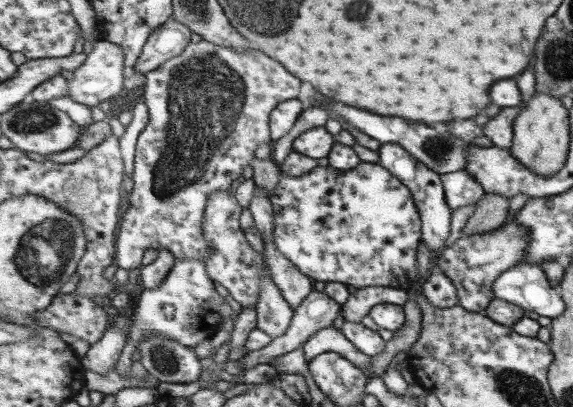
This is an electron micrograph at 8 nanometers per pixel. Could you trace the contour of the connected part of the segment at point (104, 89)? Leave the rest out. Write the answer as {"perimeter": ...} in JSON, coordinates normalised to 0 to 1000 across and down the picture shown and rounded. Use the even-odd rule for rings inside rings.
{"perimeter":[[[187,96],[171,98],[150,155],[133,172],[120,201],[131,251],[171,260],[216,221],[216,123]]]}

